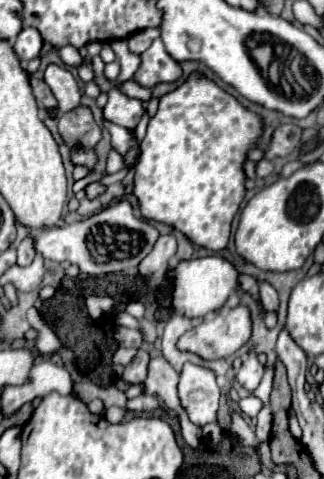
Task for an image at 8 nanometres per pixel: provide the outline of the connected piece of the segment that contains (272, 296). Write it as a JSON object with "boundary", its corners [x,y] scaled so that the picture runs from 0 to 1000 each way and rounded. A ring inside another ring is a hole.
{"boundary":[[[802,589],[802,626],[821,647],[858,651],[858,610],[827,589]]]}

